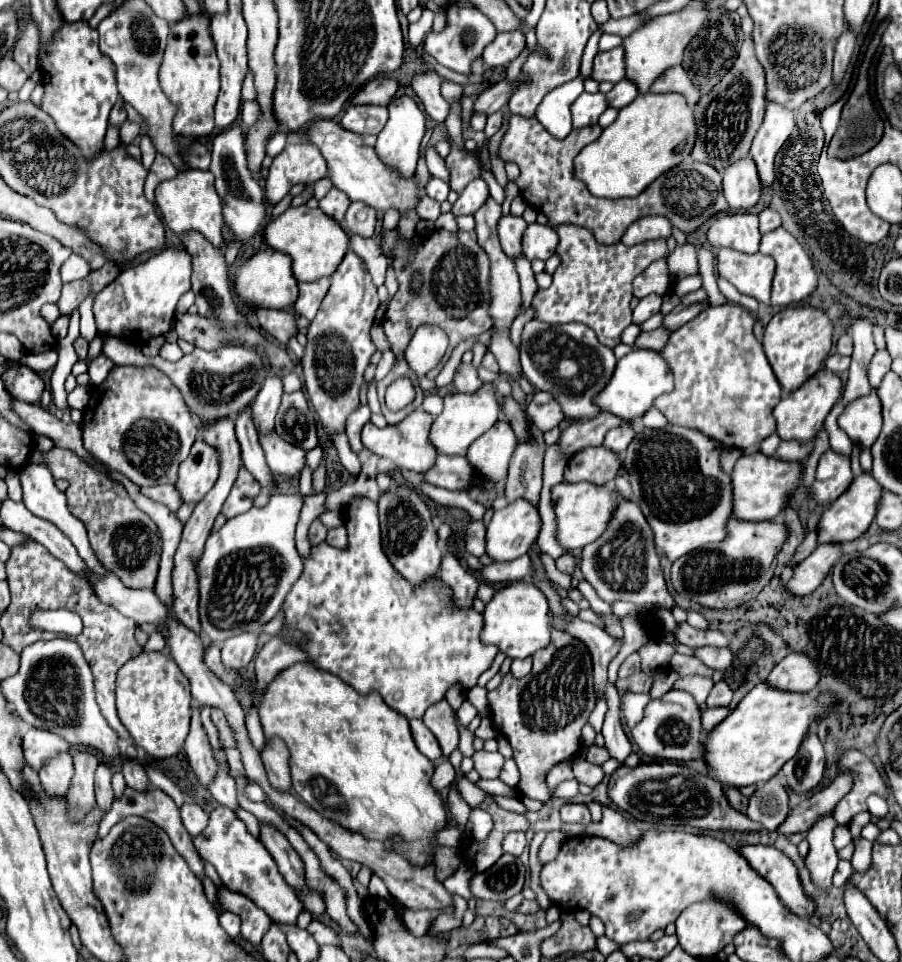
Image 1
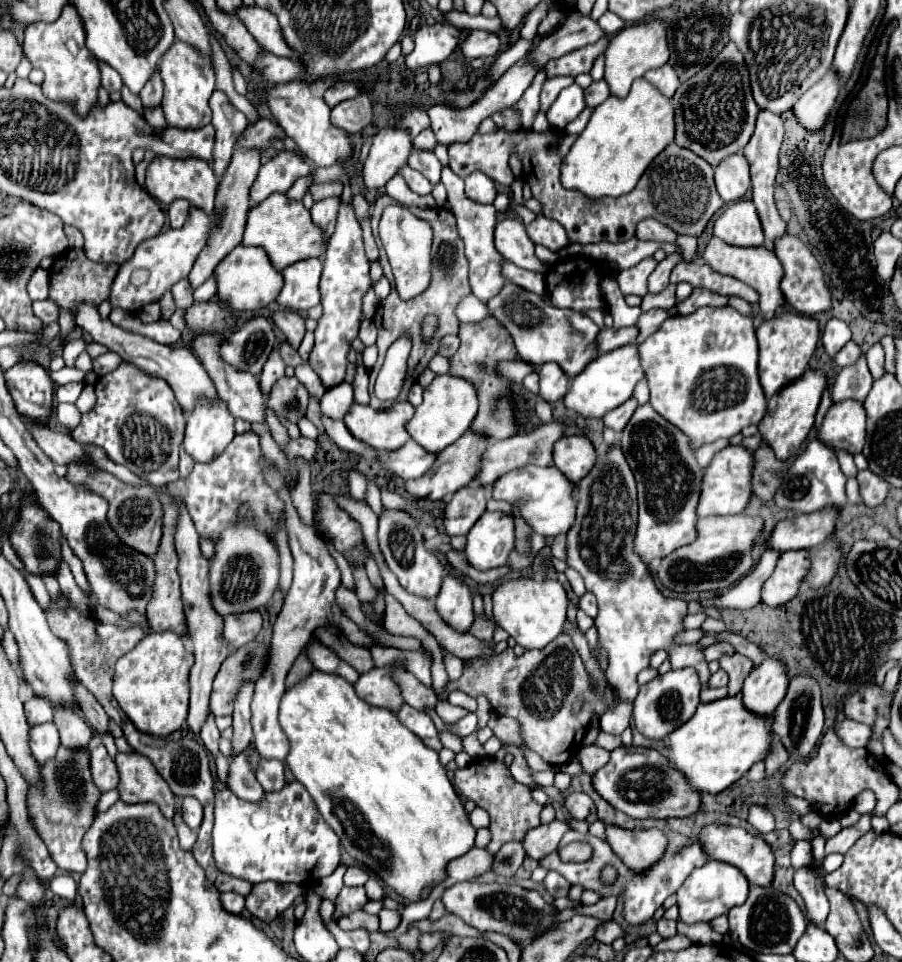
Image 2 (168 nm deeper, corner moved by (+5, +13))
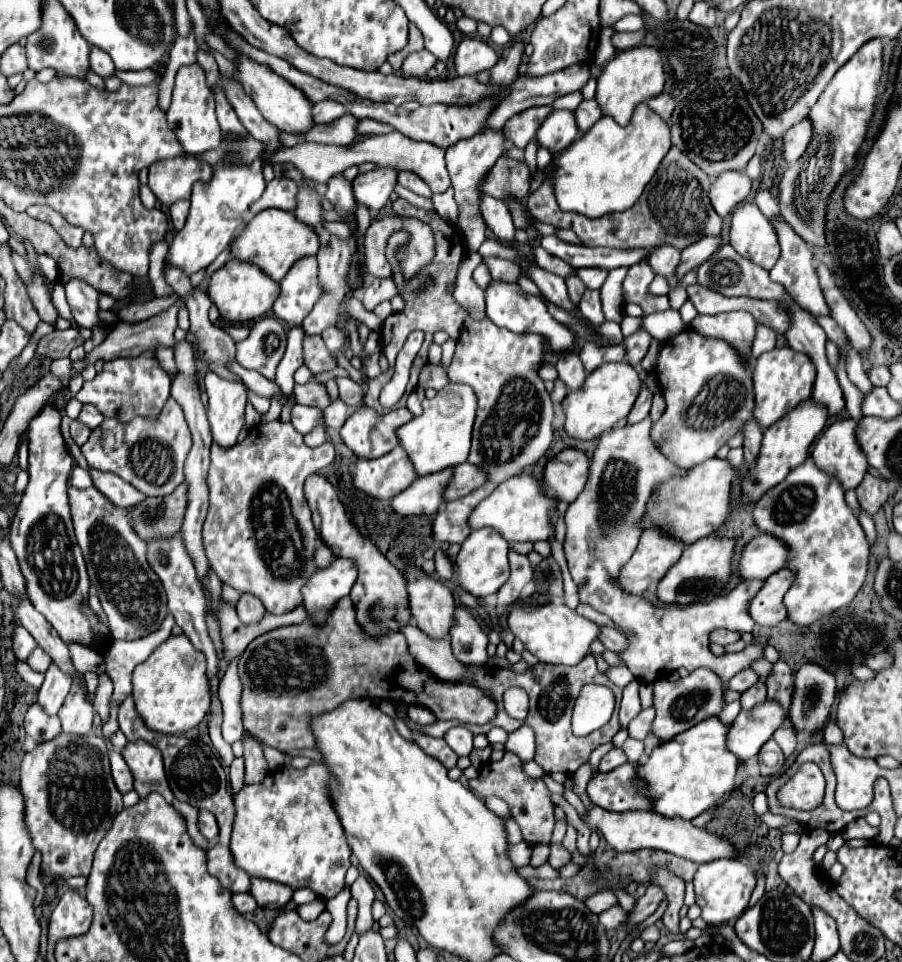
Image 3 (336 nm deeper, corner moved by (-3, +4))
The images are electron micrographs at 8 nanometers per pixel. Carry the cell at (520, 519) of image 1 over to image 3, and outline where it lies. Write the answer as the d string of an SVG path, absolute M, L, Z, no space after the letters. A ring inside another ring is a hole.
M492 528L474 530L468 540L464 540L458 556L456 556L456 578L464 590L474 596L488 596L498 592L498 588L508 580L510 566L508 566L508 542L498 536Z

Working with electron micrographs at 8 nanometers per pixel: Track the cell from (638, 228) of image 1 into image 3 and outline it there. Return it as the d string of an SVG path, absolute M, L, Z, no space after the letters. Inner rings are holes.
M662 244L662 246L656 246L654 252L650 254L650 260L648 264L652 266L652 270L656 274L662 274L666 276L670 288L676 288L676 278L674 278L674 270L676 270L676 264L680 260L680 250L670 246L670 244Z

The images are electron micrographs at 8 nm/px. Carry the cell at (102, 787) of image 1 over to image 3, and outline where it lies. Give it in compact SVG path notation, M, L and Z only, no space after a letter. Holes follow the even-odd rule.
M110 750L110 766L112 766L112 778L114 778L114 784L116 788L126 794L132 790L132 774L130 774L130 768L126 766L124 758L120 752L116 750Z

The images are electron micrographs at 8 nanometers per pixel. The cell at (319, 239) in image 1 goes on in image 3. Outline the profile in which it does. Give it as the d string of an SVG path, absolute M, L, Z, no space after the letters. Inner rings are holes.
M264 210L262 214L256 214L240 232L232 246L232 256L260 266L274 282L280 282L282 276L286 276L286 272L296 264L296 260L300 260L302 256L316 256L318 250L320 240L314 228L302 224L292 212Z

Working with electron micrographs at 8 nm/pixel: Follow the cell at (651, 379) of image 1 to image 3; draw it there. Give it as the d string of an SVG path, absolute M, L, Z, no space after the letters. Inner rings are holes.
M610 362L598 366L594 372L586 376L582 388L578 392L570 392L562 402L566 414L566 424L564 424L566 432L578 440L594 440L600 434L612 430L618 420L628 416L630 408L634 406L634 400L638 398L640 388L642 388L642 380L632 364Z

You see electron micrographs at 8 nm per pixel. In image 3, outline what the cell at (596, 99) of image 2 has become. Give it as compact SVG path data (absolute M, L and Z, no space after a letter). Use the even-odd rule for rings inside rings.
M596 98L582 100L580 106L576 108L576 124L578 124L580 132L590 130L590 126L600 118L602 118L602 110L600 110L600 104L596 102Z

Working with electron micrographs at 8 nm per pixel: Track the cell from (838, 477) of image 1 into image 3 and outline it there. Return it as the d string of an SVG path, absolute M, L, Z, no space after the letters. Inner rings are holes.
M812 456L756 502L754 520L762 532L782 538L790 548L786 568L796 572L796 580L784 596L788 620L810 626L820 616L852 602L866 578L870 544L858 518L846 504L842 484L828 472L822 472Z

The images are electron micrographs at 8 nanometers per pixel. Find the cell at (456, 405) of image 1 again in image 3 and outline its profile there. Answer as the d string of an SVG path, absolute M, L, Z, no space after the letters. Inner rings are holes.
M450 382L446 388L438 390L434 398L426 398L422 402L422 416L412 418L408 424L398 428L398 438L402 448L408 452L416 472L420 476L440 472L450 466L458 466L466 462L470 452L470 438L472 438L472 426L476 420L476 396L470 386L454 384Z

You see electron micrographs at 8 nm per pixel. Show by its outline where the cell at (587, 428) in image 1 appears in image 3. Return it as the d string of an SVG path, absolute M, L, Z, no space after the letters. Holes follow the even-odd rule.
M470 462L458 464L458 468L454 470L454 478L450 480L444 496L446 496L448 502L462 498L462 496L474 492L476 488L480 488L486 480L488 480L488 474L486 474L484 468L470 464Z

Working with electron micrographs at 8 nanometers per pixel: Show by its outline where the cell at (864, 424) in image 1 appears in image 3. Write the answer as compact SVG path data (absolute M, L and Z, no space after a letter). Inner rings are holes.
M854 418L836 420L822 432L812 450L816 464L824 472L834 474L844 490L856 488L868 470L866 456L862 456L862 448L858 448L858 438L854 436L856 426L858 420Z

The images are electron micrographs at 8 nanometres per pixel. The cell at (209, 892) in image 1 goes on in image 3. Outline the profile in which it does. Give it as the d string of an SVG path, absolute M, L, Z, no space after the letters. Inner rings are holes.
M174 800L174 808L176 812L186 820L186 828L188 828L188 834L190 838L194 840L194 844L202 850L208 848L208 842L204 840L204 836L198 832L198 808L186 804L186 802L180 802L180 800Z

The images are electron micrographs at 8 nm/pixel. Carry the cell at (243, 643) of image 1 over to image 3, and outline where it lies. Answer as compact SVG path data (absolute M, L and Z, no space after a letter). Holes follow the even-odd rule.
M242 594L238 600L238 618L242 620L242 624L252 624L252 622L260 622L266 616L266 608L264 604L252 596L252 594Z

